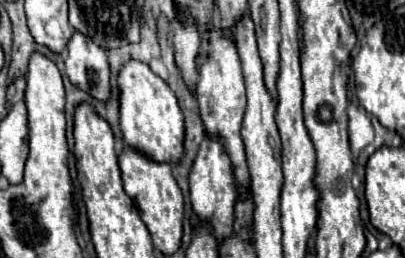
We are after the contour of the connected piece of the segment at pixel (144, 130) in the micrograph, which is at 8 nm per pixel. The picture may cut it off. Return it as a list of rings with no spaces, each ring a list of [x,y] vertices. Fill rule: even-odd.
[[[130,58],[116,78],[120,90],[120,128],[124,142],[156,162],[176,162],[182,156],[184,116],[170,86],[148,64]]]

